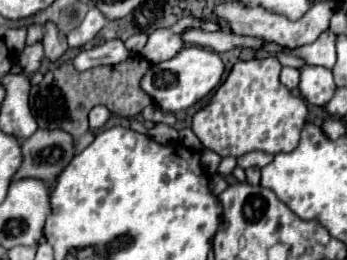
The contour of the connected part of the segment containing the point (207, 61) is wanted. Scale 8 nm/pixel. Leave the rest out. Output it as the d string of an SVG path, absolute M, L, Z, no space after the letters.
M186 45L178 51L176 57L150 65L150 69L144 73L140 81L140 87L154 99L154 103L162 111L176 113L176 111L192 107L196 101L200 101L212 89L216 89L220 85L222 71L224 71L224 63L220 61L216 51L196 47L196 45Z

